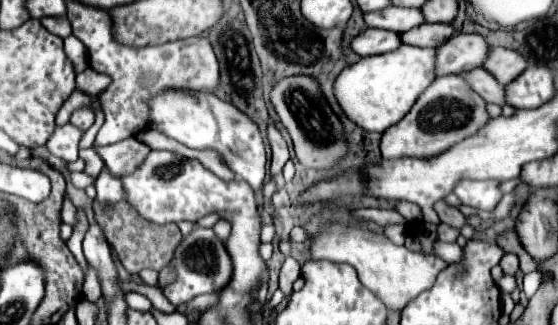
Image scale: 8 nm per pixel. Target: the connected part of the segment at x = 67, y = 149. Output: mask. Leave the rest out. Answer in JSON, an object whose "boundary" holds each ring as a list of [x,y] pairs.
{"boundary":[[[71,124],[65,126],[57,126],[55,132],[51,134],[51,138],[47,140],[47,150],[55,156],[59,156],[65,162],[75,162],[77,160],[77,146],[81,140],[81,132],[75,130]]]}

